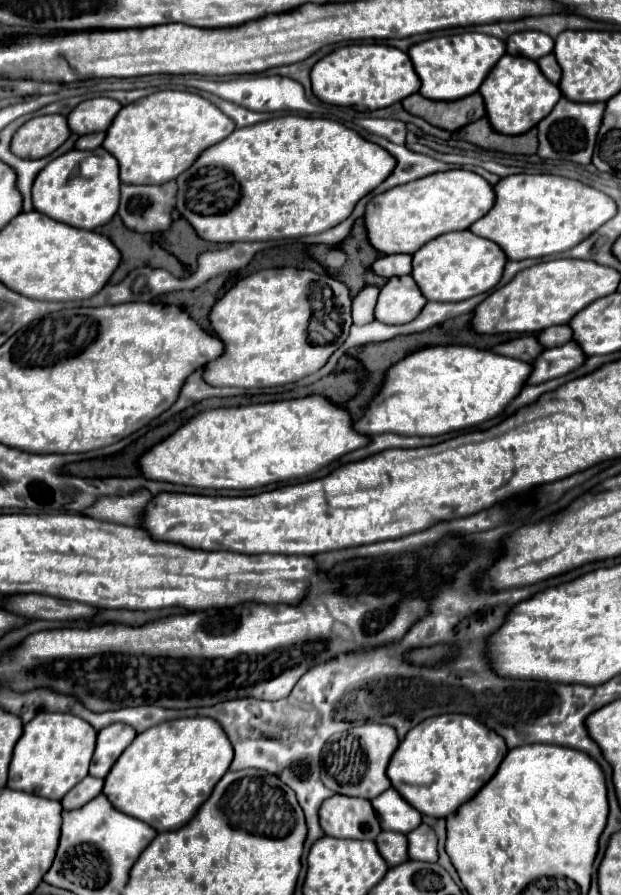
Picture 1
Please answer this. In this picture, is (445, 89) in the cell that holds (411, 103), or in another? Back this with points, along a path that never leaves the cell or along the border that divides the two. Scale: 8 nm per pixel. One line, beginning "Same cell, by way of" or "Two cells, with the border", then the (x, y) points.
Two cells, with the border (419, 93), (424, 98), (428, 98), (428, 100), (456, 101), (479, 92)

